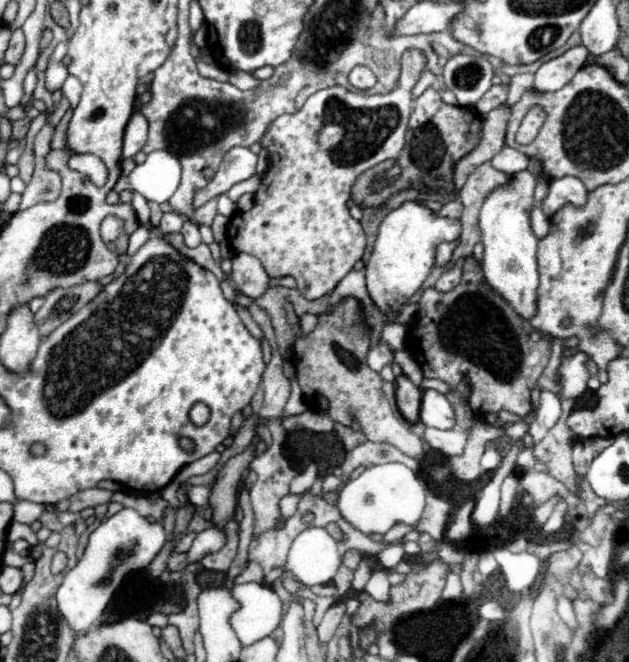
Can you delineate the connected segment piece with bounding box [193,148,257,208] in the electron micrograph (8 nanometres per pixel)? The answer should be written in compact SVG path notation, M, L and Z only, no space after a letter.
M231 148L225 154L215 178L205 188L195 192L193 208L199 208L211 198L227 192L233 184L251 178L255 174L255 166L257 166L257 154L253 154L249 148Z

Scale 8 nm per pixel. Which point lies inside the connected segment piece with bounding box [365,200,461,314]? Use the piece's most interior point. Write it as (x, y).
(404, 253)

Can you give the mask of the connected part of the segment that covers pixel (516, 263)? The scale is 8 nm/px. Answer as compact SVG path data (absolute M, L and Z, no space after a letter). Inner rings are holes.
M521 170L509 178L507 184L497 186L483 202L479 212L479 228L483 234L483 274L487 284L499 292L519 316L529 320L537 312L537 236L531 230L531 210L535 208L533 190L537 180L529 170Z

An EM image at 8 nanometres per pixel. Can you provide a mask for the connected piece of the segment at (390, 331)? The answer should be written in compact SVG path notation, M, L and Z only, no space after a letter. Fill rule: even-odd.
M389 322L389 324L383 328L383 336L381 336L381 340L387 342L393 350L401 350L401 348L405 348L405 338L407 338L407 326Z

